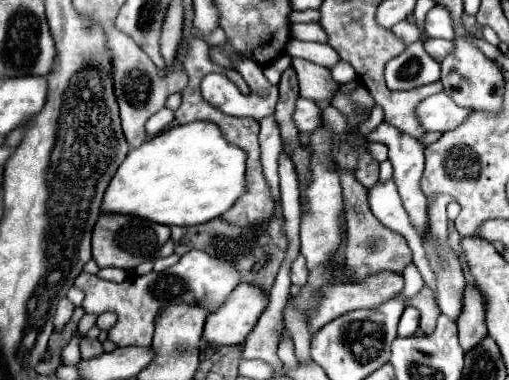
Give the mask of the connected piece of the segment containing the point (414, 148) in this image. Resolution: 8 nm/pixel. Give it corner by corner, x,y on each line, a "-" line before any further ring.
382,122
380,126
376,126
366,136
366,140
368,142
382,142
382,144
388,146
388,160
394,166
394,182
398,186
402,204
404,204
404,208
406,208
406,212
410,216
412,226
418,230
418,234
422,238
426,238
428,236
428,212
426,212
426,196
420,190
420,178
422,178
422,172
424,172
424,154
422,154
424,146
418,140
406,136
404,132
398,132
398,128
390,126
386,122

